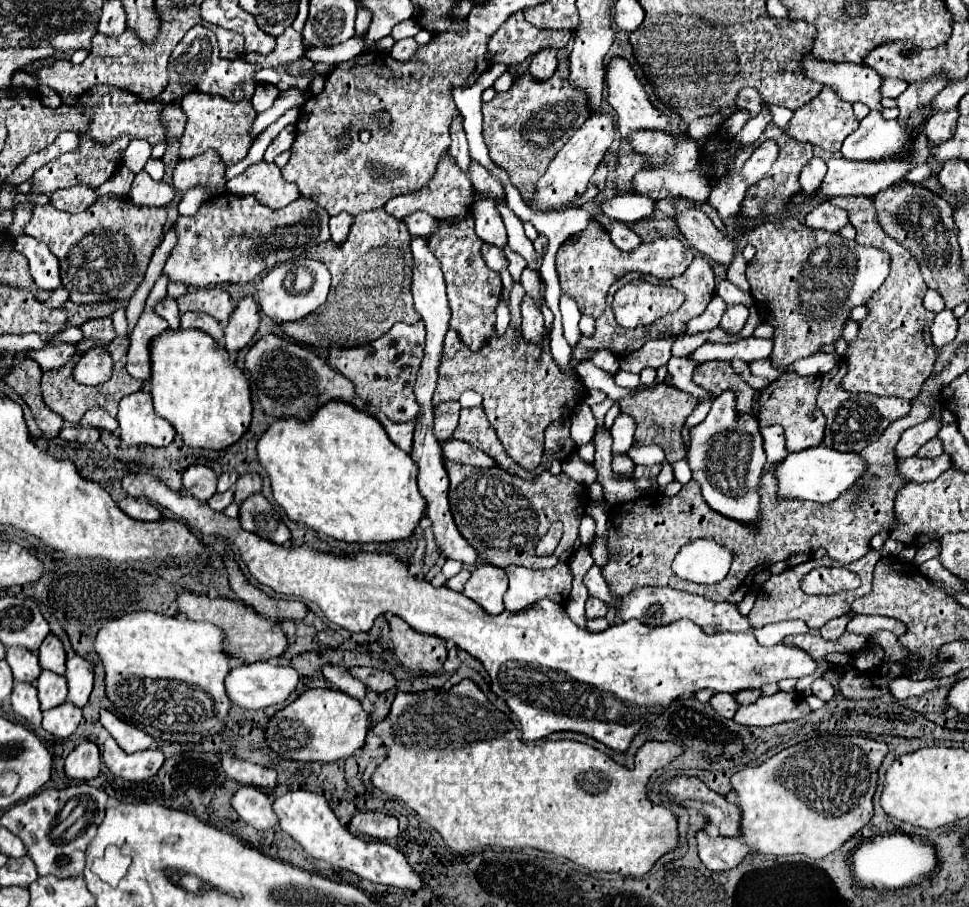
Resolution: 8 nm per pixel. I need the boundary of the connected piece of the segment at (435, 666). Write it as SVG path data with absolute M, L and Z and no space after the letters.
M386 615L386 619L392 631L394 653L404 667L430 675L442 669L448 657L444 639L434 639L432 635L418 635L418 631L412 631L412 627L396 615Z

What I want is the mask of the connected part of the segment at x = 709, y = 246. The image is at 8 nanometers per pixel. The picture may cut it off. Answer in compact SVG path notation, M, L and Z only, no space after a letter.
M680 199L676 203L676 211L676 223L690 247L716 263L730 267L734 259L734 241L724 235L702 211L690 207L686 201Z

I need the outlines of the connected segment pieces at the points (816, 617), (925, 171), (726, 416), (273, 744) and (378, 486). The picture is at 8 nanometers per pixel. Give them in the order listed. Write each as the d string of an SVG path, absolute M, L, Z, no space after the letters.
M870 549L868 555L864 555L862 559L854 561L854 563L840 563L844 569L856 573L860 579L862 579L862 585L856 589L856 591L842 591L838 595L806 595L802 593L800 589L800 581L802 577L808 574L810 569L814 569L820 566L837 566L838 563L833 563L832 559L828 556L822 557L822 559L809 559L808 561L796 565L796 567L786 567L782 573L778 575L772 575L760 589L758 589L758 595L756 595L756 601L754 601L754 607L748 615L750 619L750 625L752 627L764 627L768 623L778 623L778 621L786 621L786 619L802 619L810 629L820 629L826 621L834 619L834 617L842 617L846 613L850 613L850 605L854 599L858 597L864 597L866 593L870 593L872 589L872 571L874 571L874 565L880 561L880 553L876 549Z
M918 163L912 171L908 171L908 175L904 175L904 181L918 185L918 183L922 183L928 177L930 177L930 167L926 163Z
M722 393L720 397L714 399L712 409L708 413L708 417L690 429L692 441L690 441L690 449L688 449L688 463L692 469L692 477L700 483L702 487L702 497L706 499L706 503L718 511L720 515L734 519L742 525L756 525L760 521L760 477L764 473L764 463L766 463L766 453L762 449L762 437L760 437L760 427L758 421L750 415L738 415L736 411L736 399L734 395Z
M308 689L270 719L266 741L274 753L286 759L330 763L348 759L362 749L368 729L368 711L364 711L358 699L336 689Z
M326 403L326 407L318 409L318 415L314 415L314 419L310 419L310 423L294 423L292 419L276 419L270 429L260 437L258 441L258 461L260 465L266 469L270 481L272 481L272 491L274 491L274 499L276 503L286 511L290 521L296 523L304 523L306 527L330 535L338 541L346 541L346 543L384 543L384 541L400 541L400 539L408 539L418 521L424 517L426 513L426 499L420 495L418 485L416 485L416 475L418 475L418 465L410 459L408 453L404 453L402 449L398 449L390 437L386 435L384 427L380 425L378 419L366 415L364 411L354 411L348 403Z

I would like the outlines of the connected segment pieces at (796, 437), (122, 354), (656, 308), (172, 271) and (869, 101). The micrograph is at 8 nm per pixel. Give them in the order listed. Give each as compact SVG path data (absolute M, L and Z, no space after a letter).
M794 373L780 377L778 381L770 383L762 393L760 393L760 425L782 425L784 435L786 435L786 449L790 453L794 451L804 451L808 447L816 447L824 439L824 425L826 419L822 411L816 407L816 395L820 389L820 377L798 377Z
M116 337L112 343L104 345L106 351L110 351L112 359L114 359L114 373L112 373L112 379L102 383L102 385L94 385L94 387L88 387L88 385L82 385L82 383L76 383L74 377L72 377L72 367L70 365L64 365L60 369L52 369L52 371L46 371L42 375L42 399L44 403L54 411L58 413L62 419L70 421L70 423L80 423L80 419L84 417L84 413L90 409L90 407L102 407L106 409L112 417L116 417L118 413L118 403L124 395L130 395L130 393L136 393L142 389L144 381L140 379L134 379L126 373L126 351L128 351L128 337Z
M636 279L618 289L614 295L612 311L622 327L634 329L650 325L656 319L676 311L684 299L684 295L674 287L652 285L648 281Z
M222 193L216 199L204 203L194 217L178 215L174 223L176 233L178 233L178 243L164 265L164 273L168 275L170 281L186 283L192 287L208 287L208 285L218 285L218 283L250 283L264 271L276 267L278 263L298 259L310 247L322 241L328 241L330 239L328 219L330 215L308 197L300 197L284 209L270 211L268 207L262 207L250 195L238 197L232 193Z
M806 55L802 61L806 75L812 81L818 81L822 85L832 87L838 91L838 95L848 103L864 103L872 111L882 111L882 77L866 67L856 63L826 63L816 61L812 55Z

